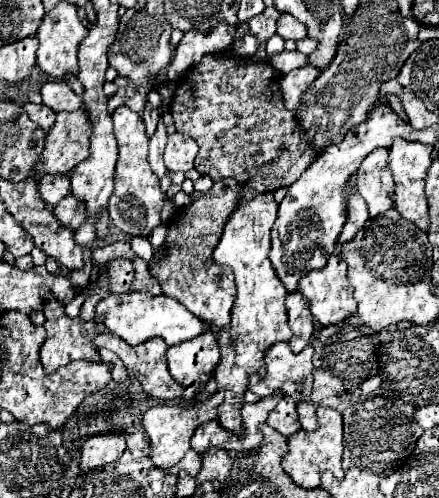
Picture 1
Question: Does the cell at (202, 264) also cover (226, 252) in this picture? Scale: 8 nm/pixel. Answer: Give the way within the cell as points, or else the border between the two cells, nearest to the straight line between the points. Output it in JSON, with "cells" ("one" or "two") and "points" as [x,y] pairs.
{"cells":"two","points":[[235,279],[230,267],[218,265],[217,262],[212,261],[212,251],[216,248],[226,225]]}

